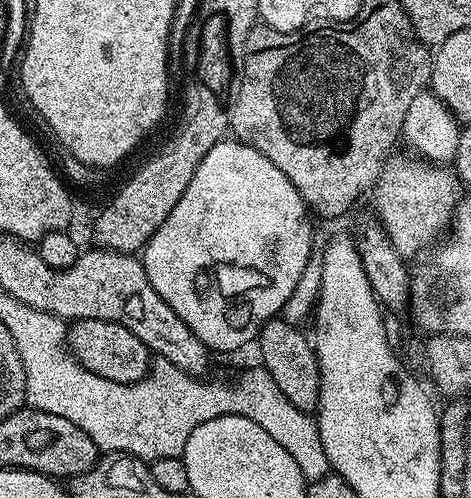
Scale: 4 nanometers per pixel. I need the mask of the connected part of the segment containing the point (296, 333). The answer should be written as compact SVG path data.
M277 315L260 328L258 346L260 357L264 360L261 361L262 368L269 373L270 379L274 379L274 383L278 383L278 391L282 391L282 395L286 395L294 407L312 411L320 402L320 368L313 342L304 331Z

